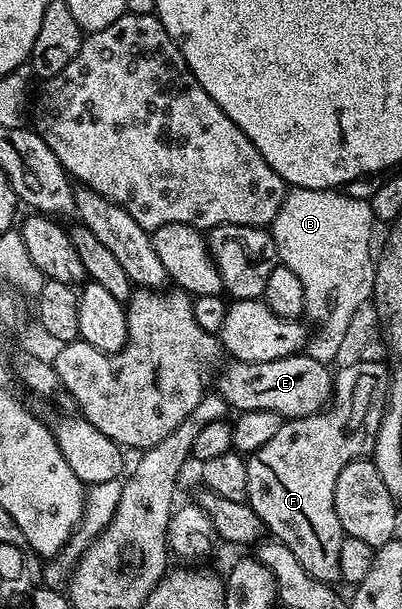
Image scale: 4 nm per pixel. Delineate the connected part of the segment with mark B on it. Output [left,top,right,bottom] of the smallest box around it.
[269,188,376,362]

